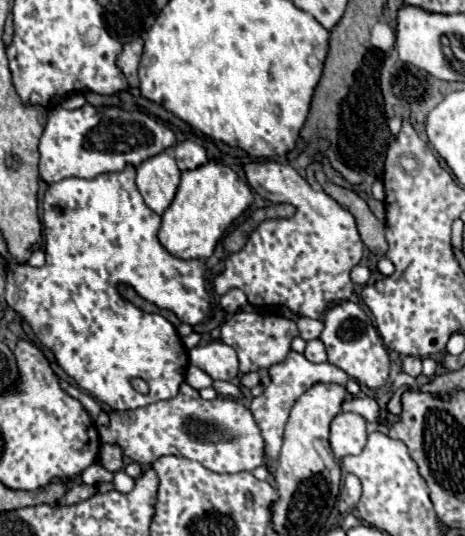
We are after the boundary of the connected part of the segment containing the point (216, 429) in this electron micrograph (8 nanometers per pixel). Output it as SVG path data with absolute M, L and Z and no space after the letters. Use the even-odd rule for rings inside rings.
M182 383L174 399L132 411L112 411L110 427L98 427L98 433L104 443L118 443L124 455L140 465L152 465L164 455L198 461L216 473L240 473L266 465L262 455L264 441L250 409L228 397L204 401L188 383Z

